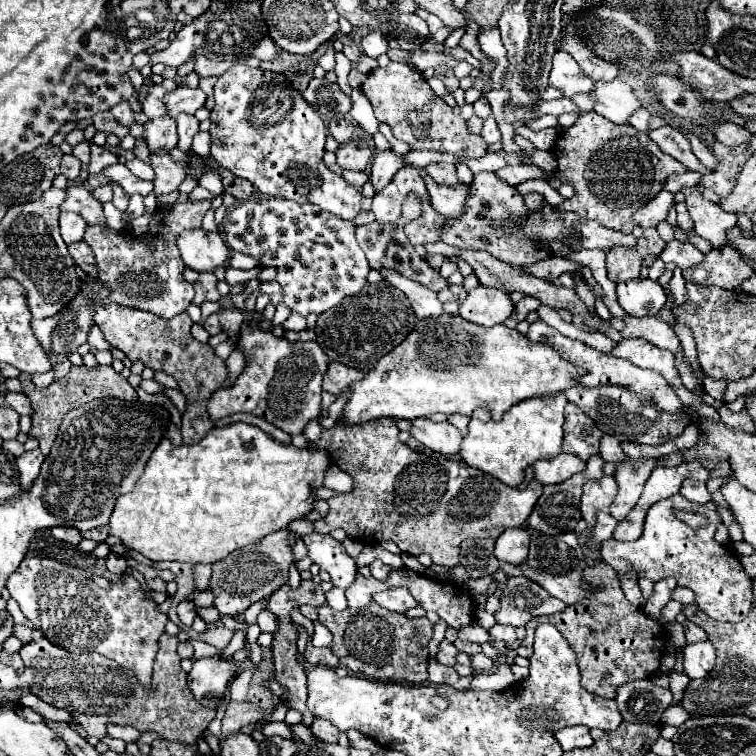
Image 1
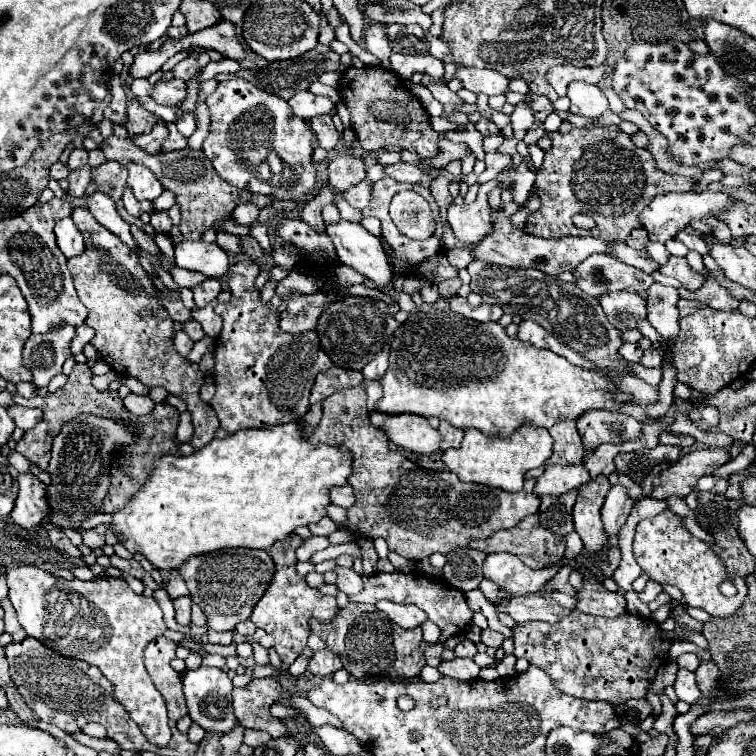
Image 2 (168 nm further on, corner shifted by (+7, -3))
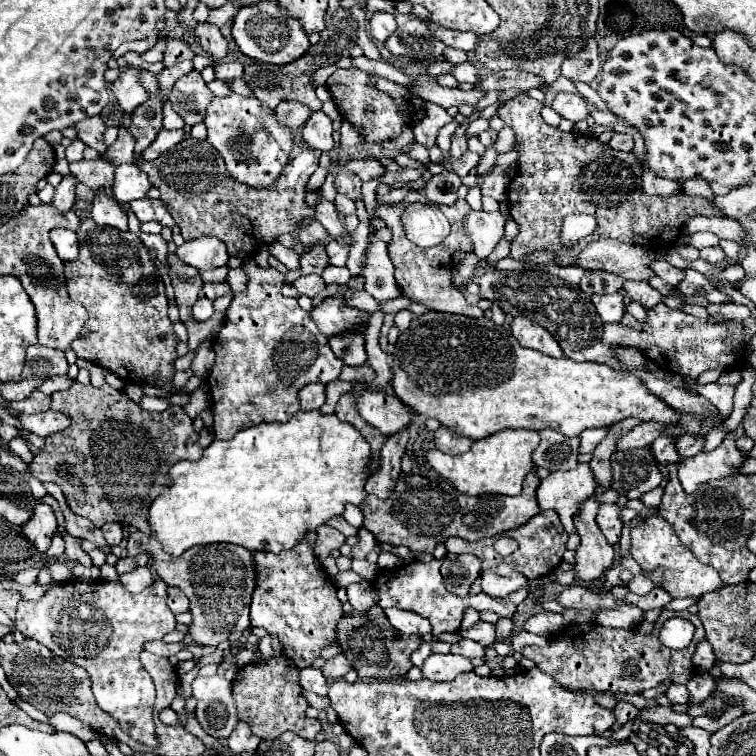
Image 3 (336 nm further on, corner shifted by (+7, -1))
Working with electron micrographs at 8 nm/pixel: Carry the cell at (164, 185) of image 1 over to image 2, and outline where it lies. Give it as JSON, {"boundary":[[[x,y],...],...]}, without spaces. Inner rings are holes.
{"boundary":[[[126,164],[128,168],[128,186],[132,188],[136,200],[156,200],[162,194],[162,184],[140,164]]]}

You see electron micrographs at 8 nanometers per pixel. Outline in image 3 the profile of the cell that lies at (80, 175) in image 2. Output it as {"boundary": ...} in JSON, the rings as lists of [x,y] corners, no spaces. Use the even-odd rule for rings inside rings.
{"boundary":[[[72,174],[64,176],[64,180],[56,186],[56,196],[54,196],[54,206],[60,210],[60,212],[66,212],[66,210],[72,210],[74,206],[74,190],[76,190],[76,178]]]}

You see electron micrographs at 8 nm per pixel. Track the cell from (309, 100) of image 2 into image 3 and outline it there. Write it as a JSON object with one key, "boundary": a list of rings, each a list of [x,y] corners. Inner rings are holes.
{"boundary":[[[294,100],[280,102],[280,104],[276,106],[276,112],[282,116],[282,120],[284,120],[292,130],[298,130],[298,128],[312,116],[312,108],[310,108],[310,106],[300,104],[300,102],[294,102]]]}

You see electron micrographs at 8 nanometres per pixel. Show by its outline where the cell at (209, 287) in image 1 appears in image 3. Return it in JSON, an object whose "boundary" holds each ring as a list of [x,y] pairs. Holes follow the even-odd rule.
{"boundary":[[[208,282],[208,284],[204,284],[204,288],[200,290],[200,298],[210,298],[210,300],[214,300],[214,298],[226,294],[228,290],[230,290],[230,284],[228,284],[228,282]]]}

